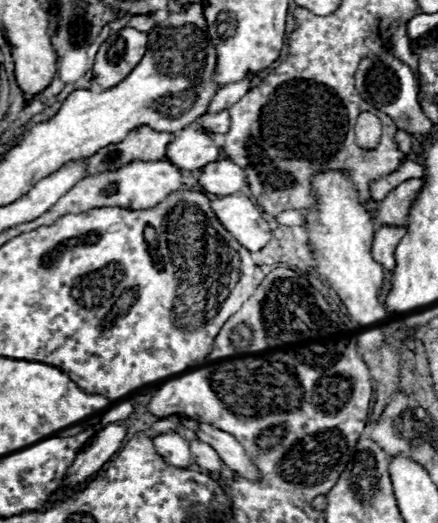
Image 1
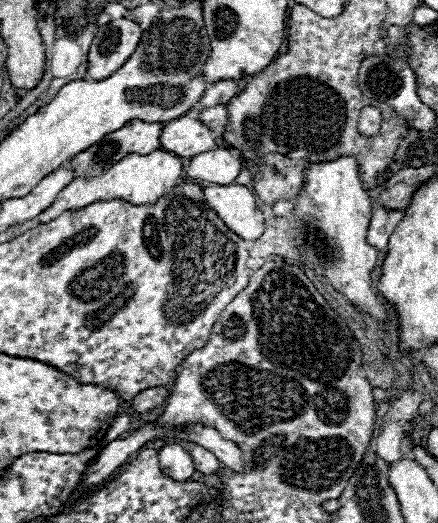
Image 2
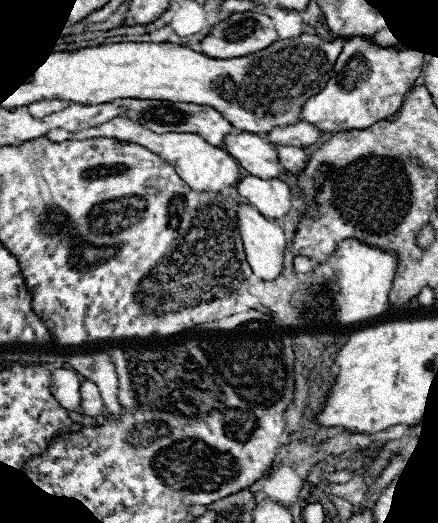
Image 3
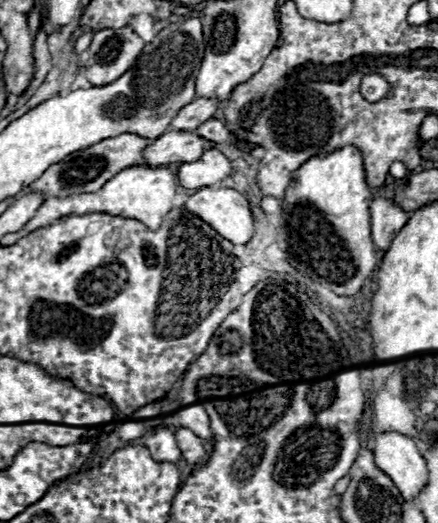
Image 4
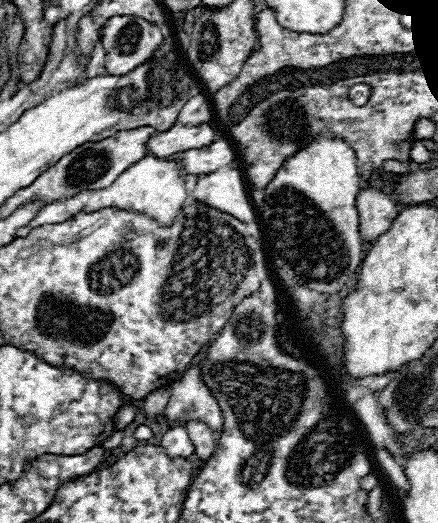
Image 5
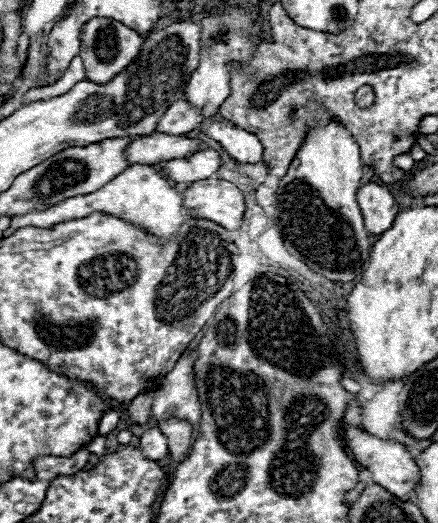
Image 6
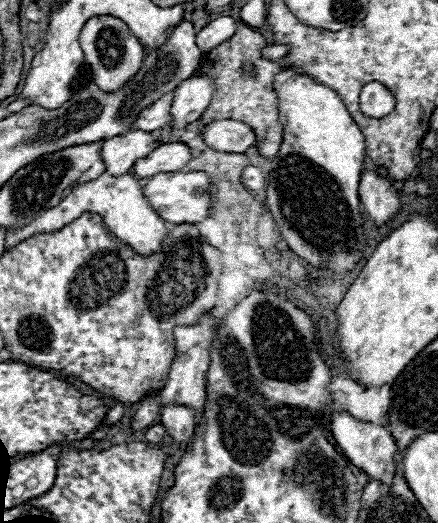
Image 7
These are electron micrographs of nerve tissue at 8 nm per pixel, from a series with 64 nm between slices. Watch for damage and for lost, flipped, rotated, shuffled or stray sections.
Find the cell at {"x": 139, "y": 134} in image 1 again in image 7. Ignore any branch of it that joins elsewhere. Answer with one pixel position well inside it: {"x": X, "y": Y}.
{"x": 41, "y": 184}

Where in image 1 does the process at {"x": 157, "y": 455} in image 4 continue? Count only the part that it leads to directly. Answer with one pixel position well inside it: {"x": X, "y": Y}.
{"x": 174, "y": 449}

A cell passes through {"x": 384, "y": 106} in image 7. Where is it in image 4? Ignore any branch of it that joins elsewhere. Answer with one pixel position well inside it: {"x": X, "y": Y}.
{"x": 374, "y": 88}

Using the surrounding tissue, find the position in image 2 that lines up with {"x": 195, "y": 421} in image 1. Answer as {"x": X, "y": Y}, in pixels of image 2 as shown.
{"x": 201, "y": 433}

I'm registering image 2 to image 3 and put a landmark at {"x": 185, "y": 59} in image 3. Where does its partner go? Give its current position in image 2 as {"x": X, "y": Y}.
{"x": 82, "y": 93}

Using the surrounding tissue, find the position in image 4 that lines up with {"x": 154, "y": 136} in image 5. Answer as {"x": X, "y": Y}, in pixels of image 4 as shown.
{"x": 139, "y": 146}

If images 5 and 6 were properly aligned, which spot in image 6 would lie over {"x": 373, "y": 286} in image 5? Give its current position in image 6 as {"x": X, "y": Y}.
{"x": 385, "y": 283}

